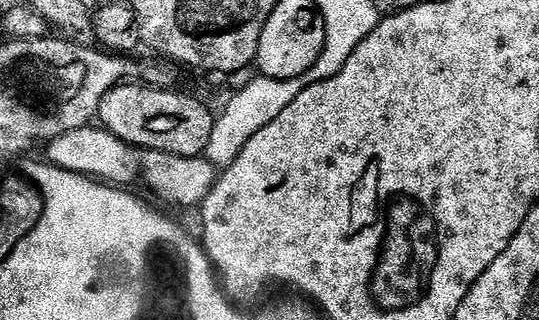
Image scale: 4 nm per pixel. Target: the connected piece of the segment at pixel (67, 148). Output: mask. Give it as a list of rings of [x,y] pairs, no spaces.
[[[99,126],[70,130],[58,138],[47,141],[46,148],[48,148],[47,163],[54,168],[87,176],[109,186],[119,186],[124,190],[131,189],[133,187],[131,184],[141,184],[149,192],[149,197],[162,195],[165,199],[180,204],[199,205],[214,183],[214,168],[207,159],[200,156],[175,156],[149,148],[136,148],[133,144],[122,142],[114,134],[104,131]]]

